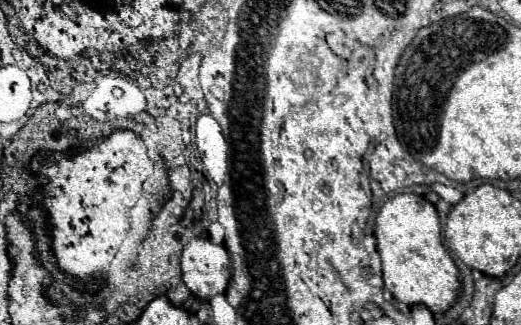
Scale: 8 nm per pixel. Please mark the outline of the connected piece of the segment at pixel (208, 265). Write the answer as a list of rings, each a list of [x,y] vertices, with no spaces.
[[[192,237],[182,251],[182,279],[198,299],[224,293],[230,283],[230,255],[208,237]]]

